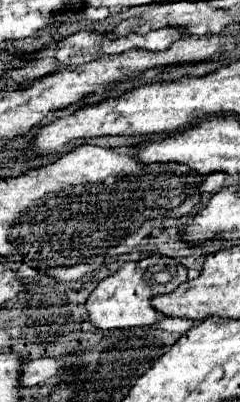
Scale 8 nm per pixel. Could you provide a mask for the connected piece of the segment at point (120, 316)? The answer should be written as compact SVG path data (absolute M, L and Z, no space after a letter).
M145 257L137 263L125 263L119 271L103 279L87 299L87 313L95 327L109 329L125 329L125 327L145 327L155 323L155 311L151 307L151 299L163 293L171 293L181 283L187 281L187 269L169 257Z

